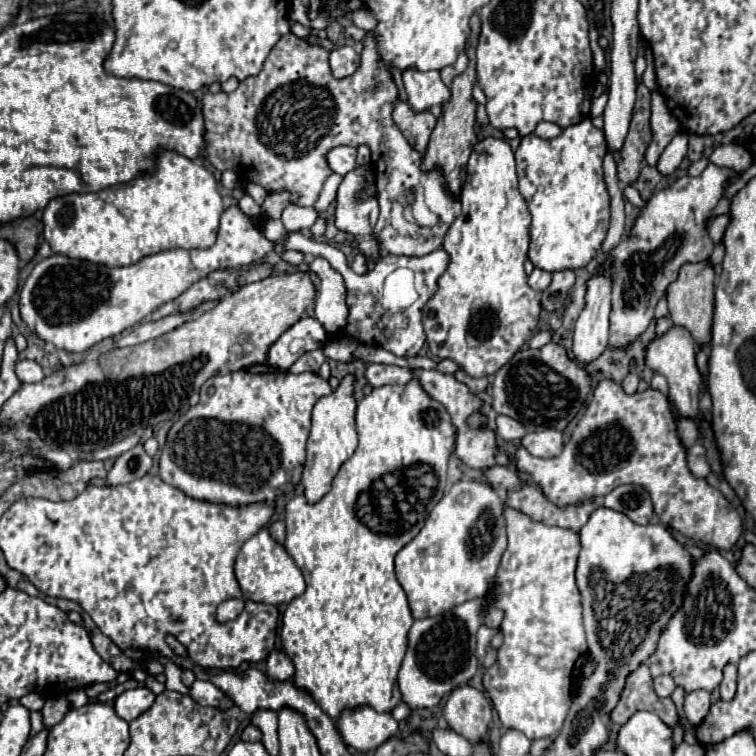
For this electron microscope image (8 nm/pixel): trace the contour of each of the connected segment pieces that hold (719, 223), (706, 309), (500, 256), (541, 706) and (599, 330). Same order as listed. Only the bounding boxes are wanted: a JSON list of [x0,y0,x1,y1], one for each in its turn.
[[709,215,729,243],[667,261,715,347],[423,137,541,377],[483,509,587,741],[573,271,611,369]]

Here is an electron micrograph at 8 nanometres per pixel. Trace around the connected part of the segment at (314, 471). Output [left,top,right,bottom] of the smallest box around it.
[301,375,357,503]

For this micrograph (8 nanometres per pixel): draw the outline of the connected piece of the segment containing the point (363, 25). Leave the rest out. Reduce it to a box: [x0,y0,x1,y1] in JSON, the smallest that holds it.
[347,9,377,32]

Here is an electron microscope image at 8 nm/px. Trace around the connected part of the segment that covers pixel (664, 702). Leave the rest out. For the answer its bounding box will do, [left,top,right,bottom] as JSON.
[611,665,677,727]

